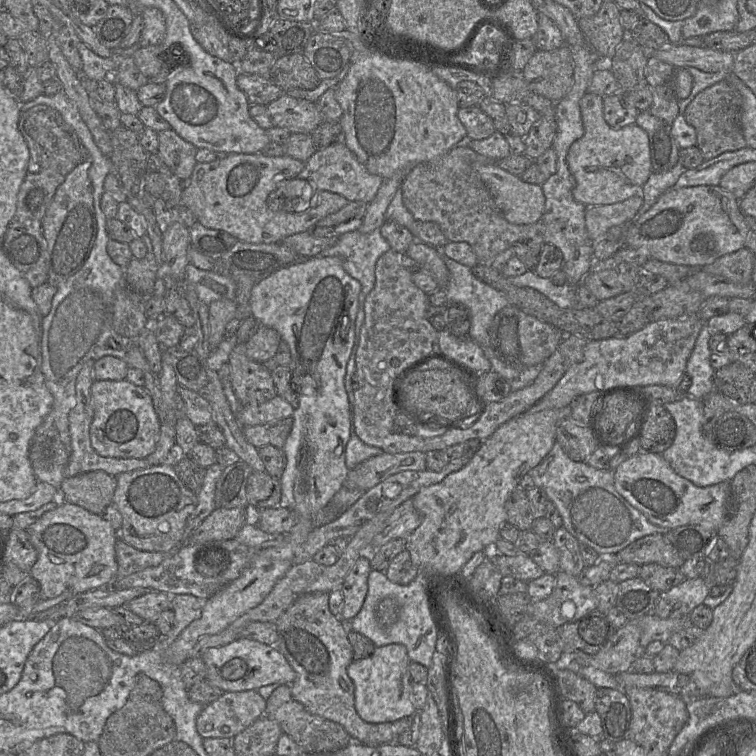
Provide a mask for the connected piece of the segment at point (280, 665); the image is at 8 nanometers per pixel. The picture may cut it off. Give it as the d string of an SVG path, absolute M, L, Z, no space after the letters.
M239 638L222 647L208 648L202 659L207 667L206 679L224 692L257 691L271 684L291 686L297 678L295 670L275 646L247 638Z

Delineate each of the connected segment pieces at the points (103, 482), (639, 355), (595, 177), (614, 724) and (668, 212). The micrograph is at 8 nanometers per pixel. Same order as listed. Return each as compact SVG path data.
M95 470L65 477L61 483L60 495L64 502L76 504L101 515L112 503L116 487L116 476Z
M698 316L663 319L651 321L628 336L589 340L584 347L583 359L565 372L557 384L531 407L531 412L562 409L570 406L579 395L613 386L665 385L677 389L704 323Z
M586 92L580 99L584 135L567 153L567 164L575 178L573 197L586 206L601 206L624 201L640 194L652 173L649 139L636 123L613 128L604 119L602 96Z
M597 688L595 711L602 725L602 737L614 743L628 738L632 719L631 705L624 691Z
M700 185L669 189L638 219L625 226L611 228L604 237L619 239L623 246L645 249L655 260L701 267L745 247L747 234L746 215L740 208L739 200L719 185Z

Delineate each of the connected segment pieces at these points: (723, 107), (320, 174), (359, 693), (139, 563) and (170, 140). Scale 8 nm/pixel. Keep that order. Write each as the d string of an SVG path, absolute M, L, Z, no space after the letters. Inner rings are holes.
M723 79L702 90L689 103L683 115L696 131L696 146L702 152L705 160L715 158L724 152L736 151L747 146L741 129L740 112L740 96L727 79Z
M334 142L323 149L317 149L306 161L303 171L293 180L283 181L283 183L292 184L292 192L294 192L287 204L284 199L280 198L284 203L283 210L302 212L310 208L310 202L321 191L340 194L349 202L363 201L369 204L381 187L383 178L368 172L344 142Z
M403 644L376 647L369 657L353 660L347 673L355 686L355 708L367 723L394 722L416 711L411 700L410 658Z
M118 539L115 545L118 564L116 579L122 579L148 567L158 566L162 561L169 558L173 552L143 551Z
M172 128L158 132L158 154L185 185L197 164L198 148L180 137Z

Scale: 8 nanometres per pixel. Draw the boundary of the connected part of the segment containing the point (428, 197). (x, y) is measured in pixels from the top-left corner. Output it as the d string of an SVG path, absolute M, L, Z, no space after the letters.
M455 146L453 147L448 153L444 154L443 156L440 156L438 158L435 158L434 160L431 160L431 161L428 161L428 162L423 162L423 163L420 163L418 165L416 165L413 169L411 169L405 176L403 182L402 182L402 185L401 185L401 189L402 189L402 197L403 197L403 203L404 205L406 206L406 208L412 213L413 217L415 218L415 220L419 220L419 221L428 221L428 222L435 222L439 225L439 227L441 228L443 234L445 235L445 237L447 238L448 242L467 242L472 248L473 250L475 251L476 255L477 255L477 258L478 258L478 261L479 263L491 263L491 261L499 254L501 253L502 251L508 249L509 247L511 247L515 242L517 241L524 241L524 240L535 240L535 241L538 241L540 243L544 243L544 240L543 240L543 234L545 233L545 226L544 224L539 220L535 223L532 223L532 224L513 224L513 223L510 223L508 222L503 213L501 212L501 210L497 207L492 195L490 194L488 188L486 187L486 185L484 184L484 182L481 180L480 176L478 175L478 173L474 170L473 168L473 163L474 162L477 162L477 163L491 163L492 161L497 161L497 160L492 160L486 156L483 156L481 154L478 154L477 152L475 152L473 149L471 149L470 147L459 147L459 146Z

